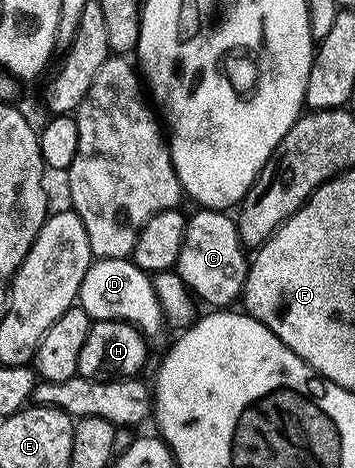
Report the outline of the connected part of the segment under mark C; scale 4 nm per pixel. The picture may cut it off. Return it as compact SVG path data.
M198 210L195 216L191 215L186 221L186 237L184 238L184 250L180 250L180 262L177 275L182 275L182 280L194 292L206 296L209 292L218 292L217 307L222 310L230 310L239 303L240 297L246 291L246 279L250 276L251 261L246 260L248 249L242 242L242 235L238 233L238 222L233 215L222 210Z

